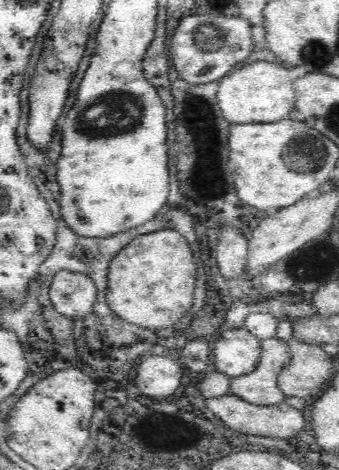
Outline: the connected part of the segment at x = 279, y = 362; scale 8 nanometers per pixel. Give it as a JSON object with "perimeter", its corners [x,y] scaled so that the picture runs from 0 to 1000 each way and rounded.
{"perimeter":[[[817,717],[773,723],[761,749],[761,774],[743,791],[678,802],[673,838],[776,866],[826,860],[841,853],[844,843],[820,828],[814,804],[855,766],[847,726]]]}

